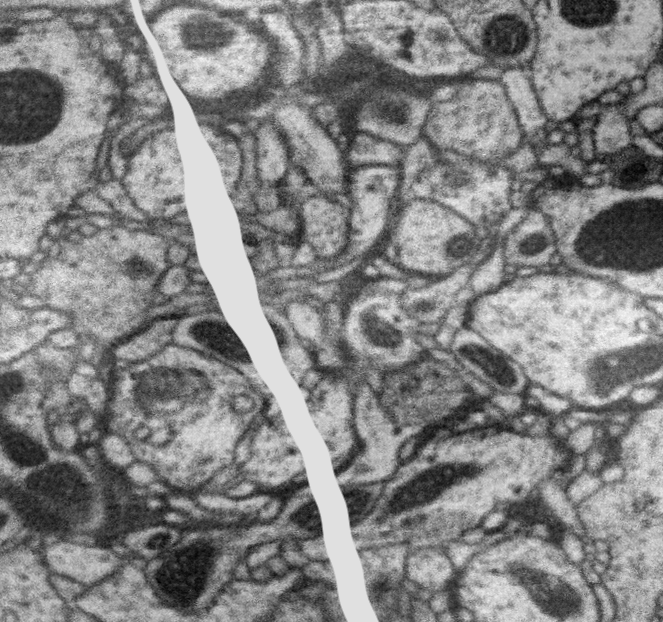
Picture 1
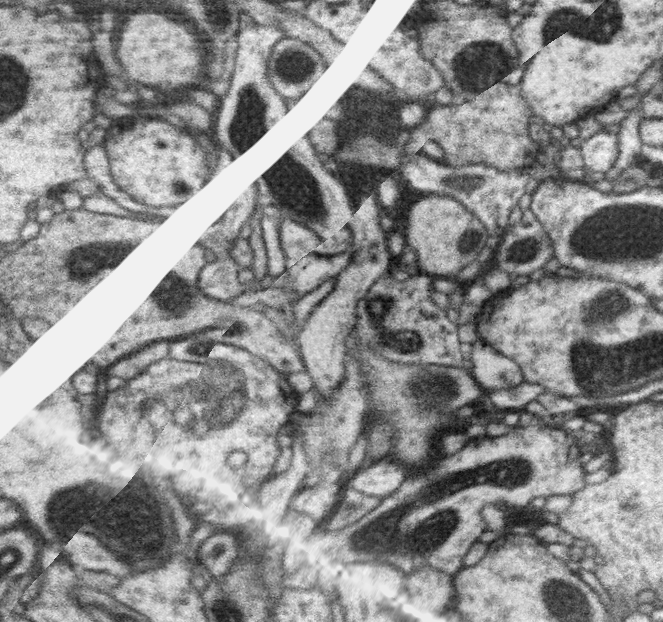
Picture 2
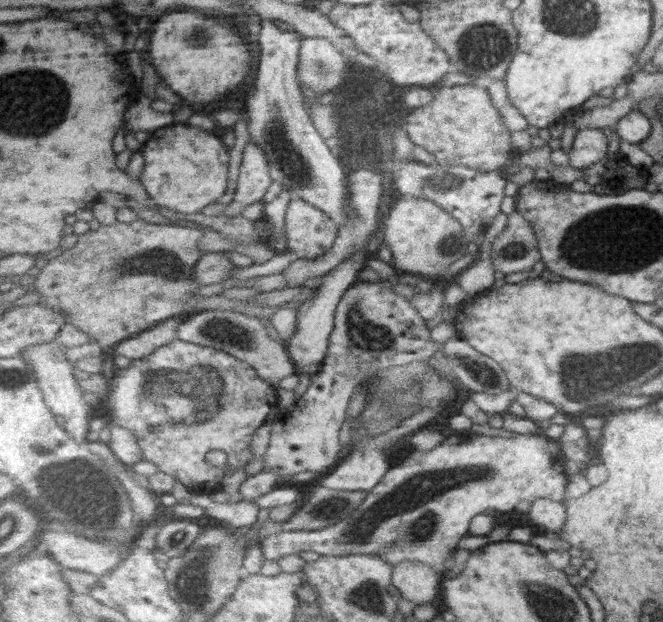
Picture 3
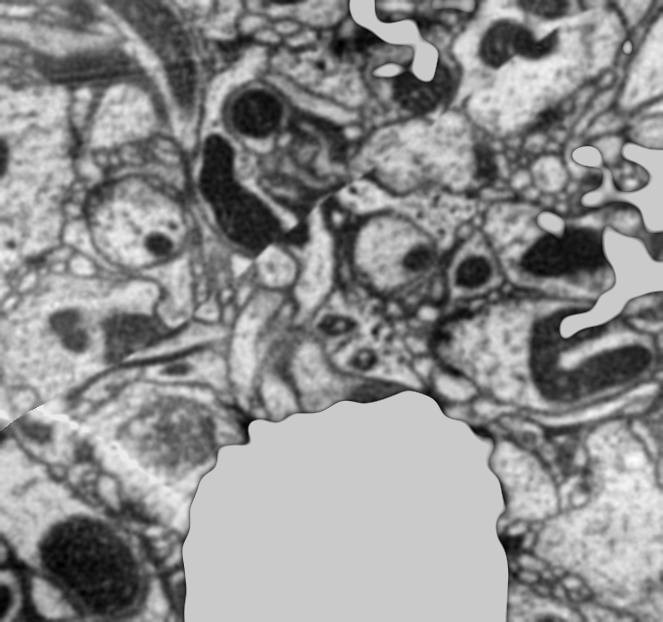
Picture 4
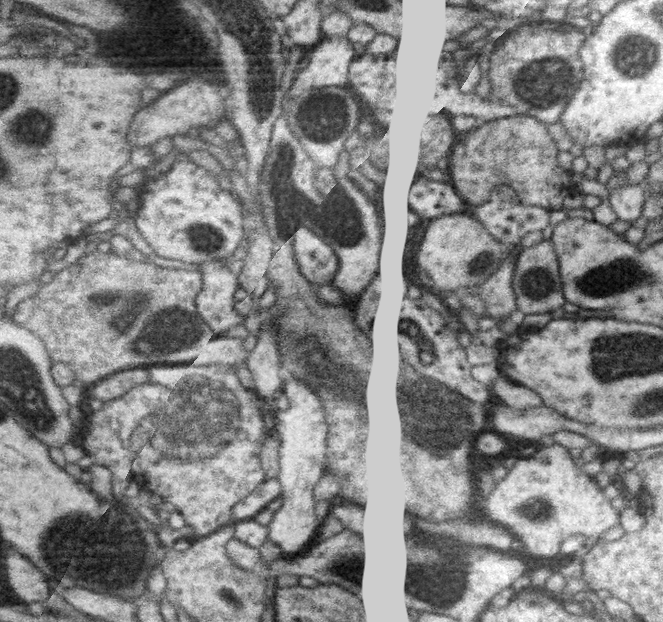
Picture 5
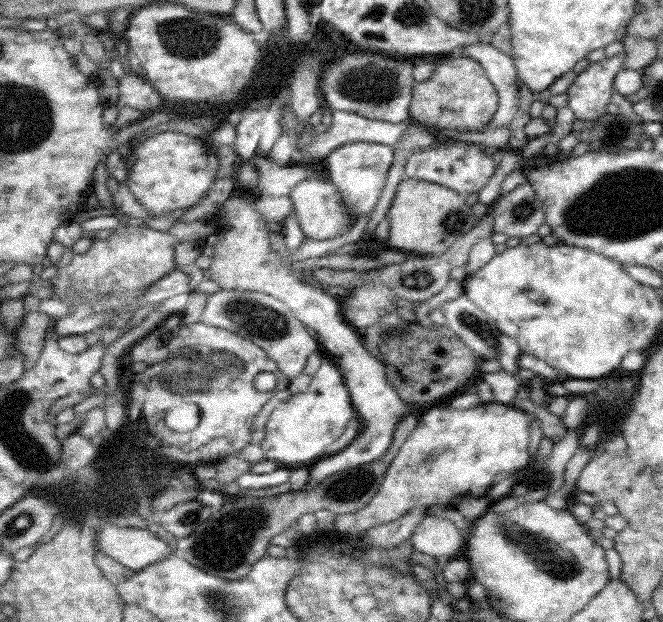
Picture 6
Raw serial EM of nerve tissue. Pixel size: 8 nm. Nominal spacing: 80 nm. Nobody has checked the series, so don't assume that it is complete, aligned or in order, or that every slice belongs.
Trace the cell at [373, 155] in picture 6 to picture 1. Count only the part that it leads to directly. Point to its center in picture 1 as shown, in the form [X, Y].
[372, 188]

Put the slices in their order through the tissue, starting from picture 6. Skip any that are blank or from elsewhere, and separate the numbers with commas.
6, 1, 3, 2, 4, 5

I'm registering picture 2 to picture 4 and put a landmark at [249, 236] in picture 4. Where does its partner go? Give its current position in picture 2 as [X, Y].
[299, 207]

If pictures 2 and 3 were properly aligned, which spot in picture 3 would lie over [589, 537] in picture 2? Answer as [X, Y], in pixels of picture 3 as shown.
[584, 548]

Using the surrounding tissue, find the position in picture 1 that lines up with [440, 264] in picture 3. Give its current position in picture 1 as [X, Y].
[448, 261]

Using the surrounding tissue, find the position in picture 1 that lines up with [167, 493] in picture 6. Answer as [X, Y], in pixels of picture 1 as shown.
[136, 513]

